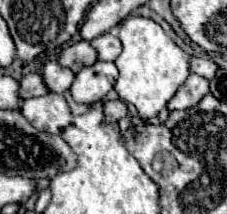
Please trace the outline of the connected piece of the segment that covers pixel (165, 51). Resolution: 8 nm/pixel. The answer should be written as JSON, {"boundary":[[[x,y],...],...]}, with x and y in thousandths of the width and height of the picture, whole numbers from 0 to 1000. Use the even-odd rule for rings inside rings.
{"boundary":[[[626,75],[555,84],[520,131],[520,178],[546,234],[502,290],[529,327],[502,421],[537,467],[590,486],[626,551],[678,551],[696,542],[705,514],[731,505],[731,486],[767,458],[784,411],[802,411],[811,383],[828,374],[837,262],[722,150],[705,112],[687,112],[661,84]]]}

